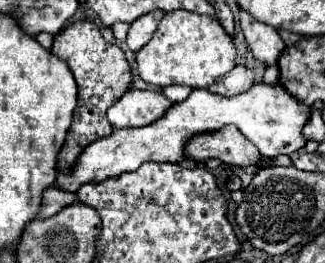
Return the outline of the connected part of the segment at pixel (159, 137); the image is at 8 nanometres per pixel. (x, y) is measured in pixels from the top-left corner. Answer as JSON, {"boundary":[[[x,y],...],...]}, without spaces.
{"boundary":[[[252,85],[246,93],[234,97],[212,95],[208,89],[194,89],[188,99],[182,103],[174,103],[160,119],[146,127],[136,129],[116,129],[110,137],[94,141],[84,149],[78,157],[72,175],[62,177],[58,173],[56,187],[64,191],[78,191],[80,185],[88,181],[104,181],[106,177],[118,177],[120,173],[138,169],[144,161],[186,161],[186,143],[202,133],[220,129],[224,125],[238,127],[264,157],[292,155],[294,151],[306,145],[304,137],[300,137],[300,129],[308,121],[308,107],[298,105],[298,101],[282,87],[282,85]]]}

